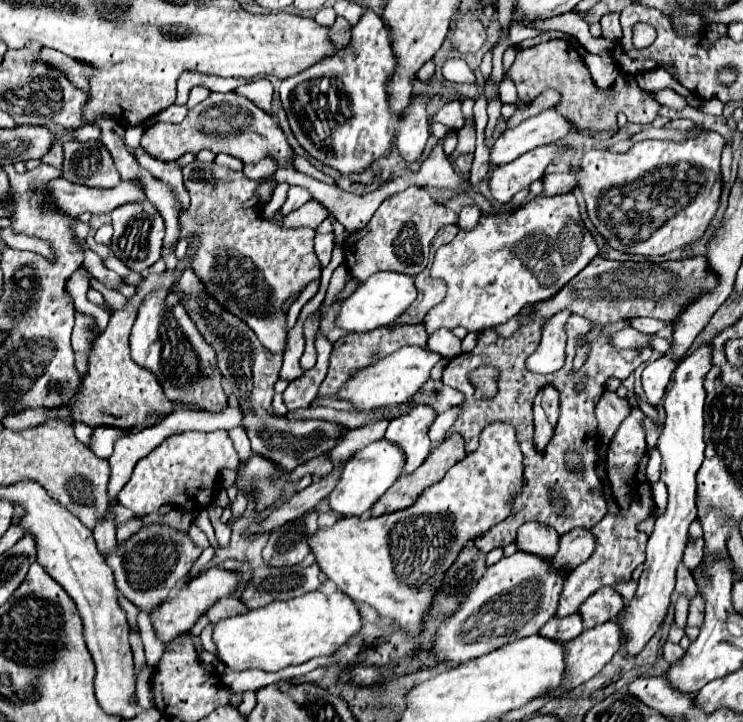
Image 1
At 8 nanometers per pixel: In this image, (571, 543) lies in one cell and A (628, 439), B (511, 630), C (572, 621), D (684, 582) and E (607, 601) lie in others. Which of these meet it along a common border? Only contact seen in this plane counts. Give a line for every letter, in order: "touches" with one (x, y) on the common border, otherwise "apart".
A: touches (591, 553)
B: touches (552, 568)
C: apart
D: apart
E: apart

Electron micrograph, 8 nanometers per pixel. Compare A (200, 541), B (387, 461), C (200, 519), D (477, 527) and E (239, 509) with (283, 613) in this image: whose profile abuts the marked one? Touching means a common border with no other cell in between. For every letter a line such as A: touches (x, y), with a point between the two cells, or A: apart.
A: apart
B: apart
C: apart
D: touches (349, 597)
E: apart

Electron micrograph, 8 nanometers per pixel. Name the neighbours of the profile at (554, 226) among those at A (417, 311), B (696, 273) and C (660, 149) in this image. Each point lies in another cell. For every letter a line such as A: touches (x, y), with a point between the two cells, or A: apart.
A: touches (443, 297)
B: touches (565, 283)
C: touches (557, 194)

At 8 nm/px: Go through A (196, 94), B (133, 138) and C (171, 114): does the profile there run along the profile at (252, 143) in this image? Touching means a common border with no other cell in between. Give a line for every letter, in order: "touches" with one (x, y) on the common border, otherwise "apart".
A: touches (200, 102)
B: touches (140, 139)
C: touches (172, 122)

